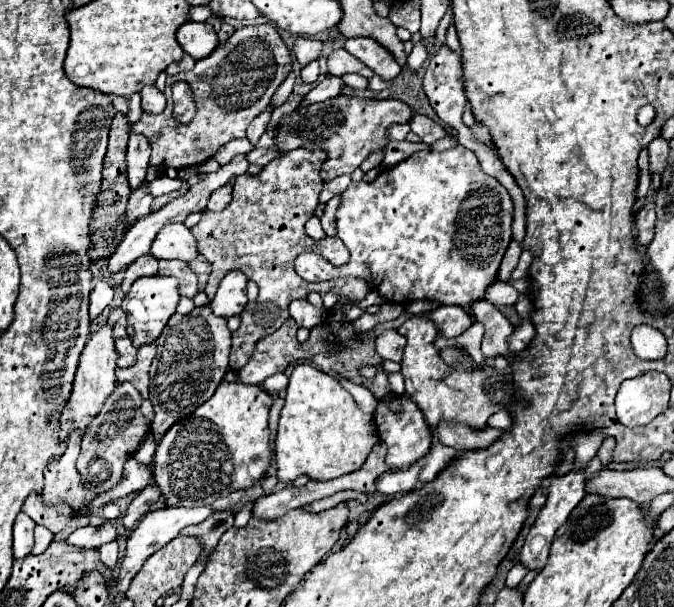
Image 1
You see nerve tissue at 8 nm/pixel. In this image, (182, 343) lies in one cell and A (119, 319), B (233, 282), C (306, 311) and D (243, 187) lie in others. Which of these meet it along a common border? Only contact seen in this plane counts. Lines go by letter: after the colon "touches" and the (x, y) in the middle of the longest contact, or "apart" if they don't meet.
A: apart
B: touches (215, 314)
C: apart
D: touches (229, 350)

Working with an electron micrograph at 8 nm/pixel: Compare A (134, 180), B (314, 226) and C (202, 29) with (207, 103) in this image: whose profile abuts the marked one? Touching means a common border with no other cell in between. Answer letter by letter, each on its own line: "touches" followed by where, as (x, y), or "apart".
A: touches (148, 142)
B: apart
C: touches (209, 54)

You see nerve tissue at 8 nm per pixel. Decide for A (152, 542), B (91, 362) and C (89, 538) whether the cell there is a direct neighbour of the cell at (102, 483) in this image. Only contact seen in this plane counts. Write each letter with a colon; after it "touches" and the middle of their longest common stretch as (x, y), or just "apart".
A: apart
B: touches (101, 407)
C: apart

